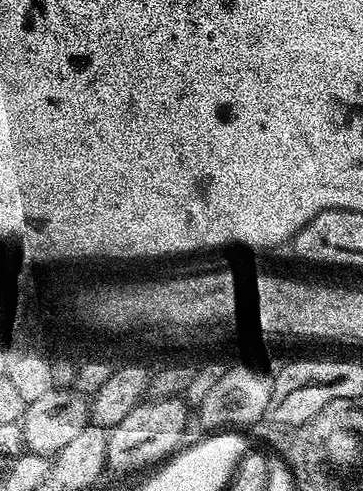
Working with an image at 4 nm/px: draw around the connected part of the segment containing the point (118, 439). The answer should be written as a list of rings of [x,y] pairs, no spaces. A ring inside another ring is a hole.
[[[181,397],[168,399],[150,398],[137,404],[119,425],[108,428],[109,440],[105,454],[106,468],[117,475],[133,475],[144,472],[154,465],[169,459],[186,442],[185,426],[189,423],[186,400]],[[185,439],[185,440],[184,440]],[[145,467],[145,468],[144,468]]]

